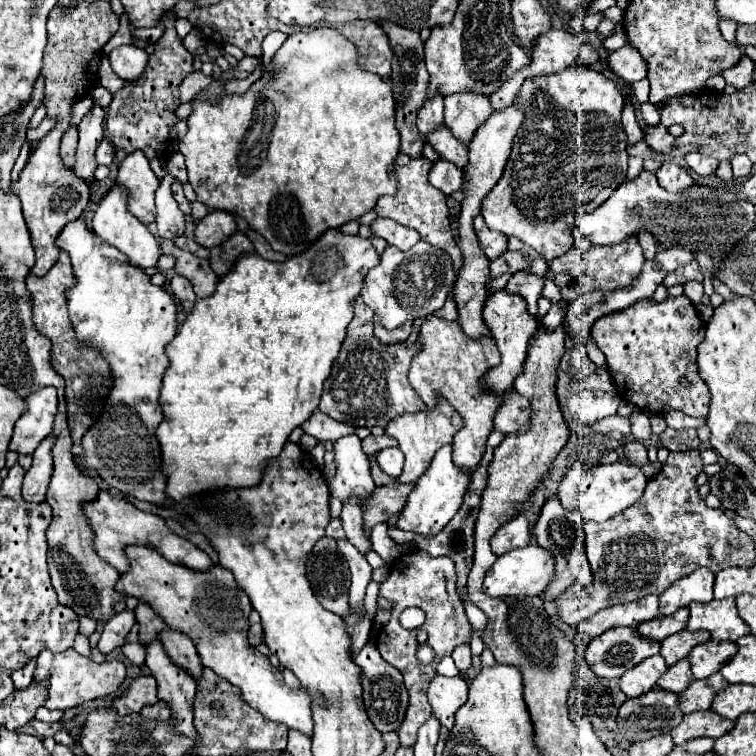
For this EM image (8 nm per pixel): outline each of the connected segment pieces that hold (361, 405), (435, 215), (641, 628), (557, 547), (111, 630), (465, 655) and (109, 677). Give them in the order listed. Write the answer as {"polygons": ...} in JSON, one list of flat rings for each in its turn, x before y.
{"polygons":[[[361,296,355,298,353,312,355,316,347,326,347,336,343,340,341,354,333,364,331,376,325,380,319,410,331,416,333,420,351,424,355,428,385,428,391,422,391,418,397,418,405,412,421,412,425,404,407,380,411,360,421,350,421,342,417,340,413,346,407,346,405,342,381,344,373,336,373,310,361,300]],[[399,154,395,158,397,192,393,196,381,196,377,206,375,206,375,212,377,212,377,216,391,218,391,220,395,220,395,222,399,222,403,226,409,226,409,228,417,230,421,234,421,240,445,250,453,258,453,264,455,264,455,268,459,272,461,252,459,252,459,246,457,246,457,242,453,240,453,234,451,234,445,194,441,190,429,186,429,182,427,182,429,168,431,168,431,160,427,160,423,156,421,158,411,158,411,156]],[[681,608,677,610,675,614,669,614,669,616,657,616,655,620,649,620,645,624,639,624,637,626,637,632,645,638,653,638,657,642,665,640,667,636,683,630,687,626,687,618,689,618,689,610,687,608]],[[555,494,543,504,541,514,533,526,533,534,535,534,535,540,539,546,553,552,553,556,555,556,555,578,557,578,545,590,545,600,555,600,559,594,563,594,571,584,575,584,575,580,579,580,579,570,589,566,585,560,585,550,583,550,583,524,585,524,585,520,583,520,581,512,565,510]],[[131,610,117,612,103,628,103,634,99,640,99,652,109,654,115,648,125,646,125,638,127,638,133,624,135,624,135,614]],[[461,646,461,648,457,648,457,650,451,654,451,658,455,660,455,666,459,668,461,678,469,684,469,682,471,682,471,678,467,676,467,670,471,668,471,652,469,652,469,646]],[[43,650,37,658,37,668,35,668,33,680,37,680,37,682,49,680,49,698,45,702,45,708,67,710,67,708,73,708,73,706,81,706,87,700,105,698,109,694,115,694,125,680,125,664,121,660,97,664,91,658,77,654,75,650,65,650,65,652,59,652,59,654]]]}

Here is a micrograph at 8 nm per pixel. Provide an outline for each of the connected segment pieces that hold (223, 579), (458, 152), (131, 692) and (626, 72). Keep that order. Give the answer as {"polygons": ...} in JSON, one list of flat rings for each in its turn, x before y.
{"polygons":[[[127,546,125,556,129,560,129,570,123,572,115,584,117,592,125,592,127,596,149,604,169,628,179,628,187,634,193,640,203,666,211,668,233,686,239,686,243,700,251,708,259,710,267,720,281,722,287,728,307,732,307,736,311,736,311,696,303,688,287,688,281,672,269,662,269,658,247,642,247,616,253,606,229,570,213,566,205,572,195,572,191,568,171,564,157,550,145,546]],[[443,126,441,130,427,136,427,142,437,150,437,154,459,168,465,168,467,164,467,146,463,146,459,140,453,138,453,134]],[[141,676,133,680,127,694,113,700,113,706,121,716,141,712,141,708,147,704,157,704,157,682,153,676]],[[629,44,609,54,607,66,615,72,615,76,619,76,621,80,625,80,629,84,643,80,647,76,647,64,645,64,643,56,637,52,637,48,633,48]]]}

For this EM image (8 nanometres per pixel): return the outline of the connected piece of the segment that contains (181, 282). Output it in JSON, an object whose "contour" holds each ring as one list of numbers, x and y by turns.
{"contour":[[173,276,171,278,171,282,169,282,169,286,171,286,171,290,173,290,173,294,179,298,179,302,183,304,183,310,189,314,191,310,193,310,193,306,195,306,195,300,197,300,197,296,195,296,195,292,193,292,193,286,191,286,191,282,187,280,187,278,183,278,183,276]]}

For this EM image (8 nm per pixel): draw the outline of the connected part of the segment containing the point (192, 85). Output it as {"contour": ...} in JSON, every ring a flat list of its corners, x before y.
{"contour":[[191,72,191,74,183,80,183,84,181,84,181,88,179,88,181,102,193,100,195,94,199,94,199,92,201,92,203,88,207,88,209,84,211,84,211,78,209,78,209,76,205,76,203,72]]}

